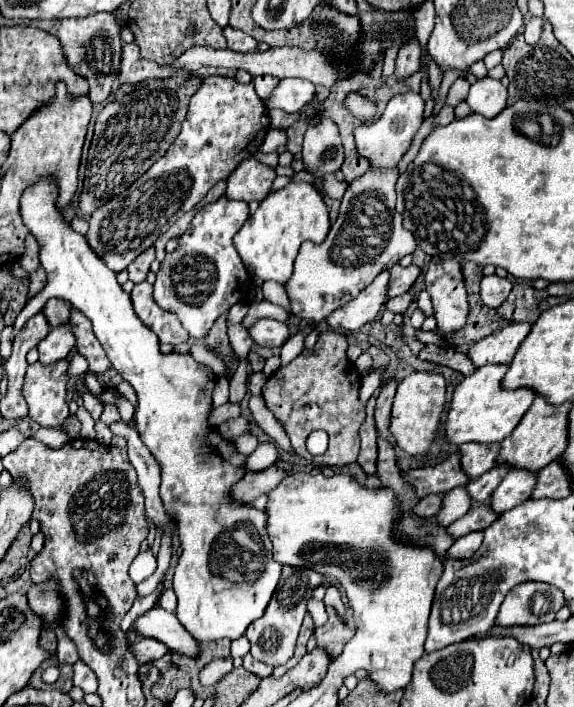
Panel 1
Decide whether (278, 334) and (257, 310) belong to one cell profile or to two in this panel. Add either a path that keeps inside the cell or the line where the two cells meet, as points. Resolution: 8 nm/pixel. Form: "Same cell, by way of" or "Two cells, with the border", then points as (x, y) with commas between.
Two cells, with the border (248, 330), (250, 329), (250, 327), (252, 327), (252, 325), (255, 325), (258, 321), (261, 321), (265, 318), (277, 319), (278, 321), (286, 322)

